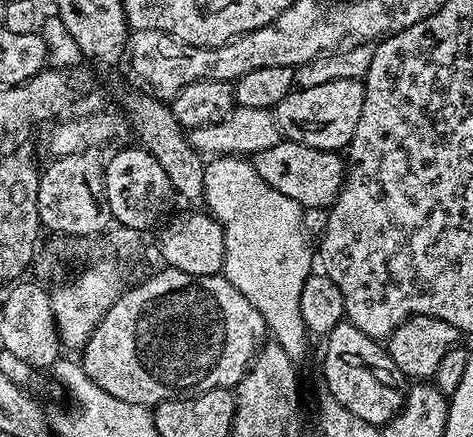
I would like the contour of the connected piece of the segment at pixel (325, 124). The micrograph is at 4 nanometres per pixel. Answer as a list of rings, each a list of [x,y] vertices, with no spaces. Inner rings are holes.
[[[362,79],[331,80],[319,86],[292,90],[273,109],[280,135],[314,150],[342,151],[350,145],[361,116],[366,85]]]

